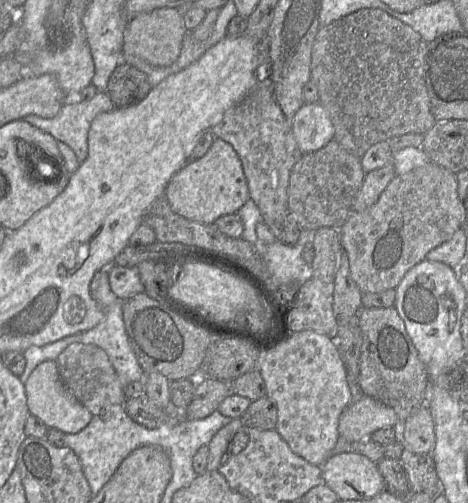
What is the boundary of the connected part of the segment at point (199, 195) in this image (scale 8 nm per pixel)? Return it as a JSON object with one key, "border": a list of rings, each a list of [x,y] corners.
{"border":[[[215,138],[203,157],[197,160],[188,160],[184,163],[168,183],[164,197],[175,213],[203,224],[212,224],[222,215],[237,213],[250,198],[241,160],[232,145],[220,138]]]}

